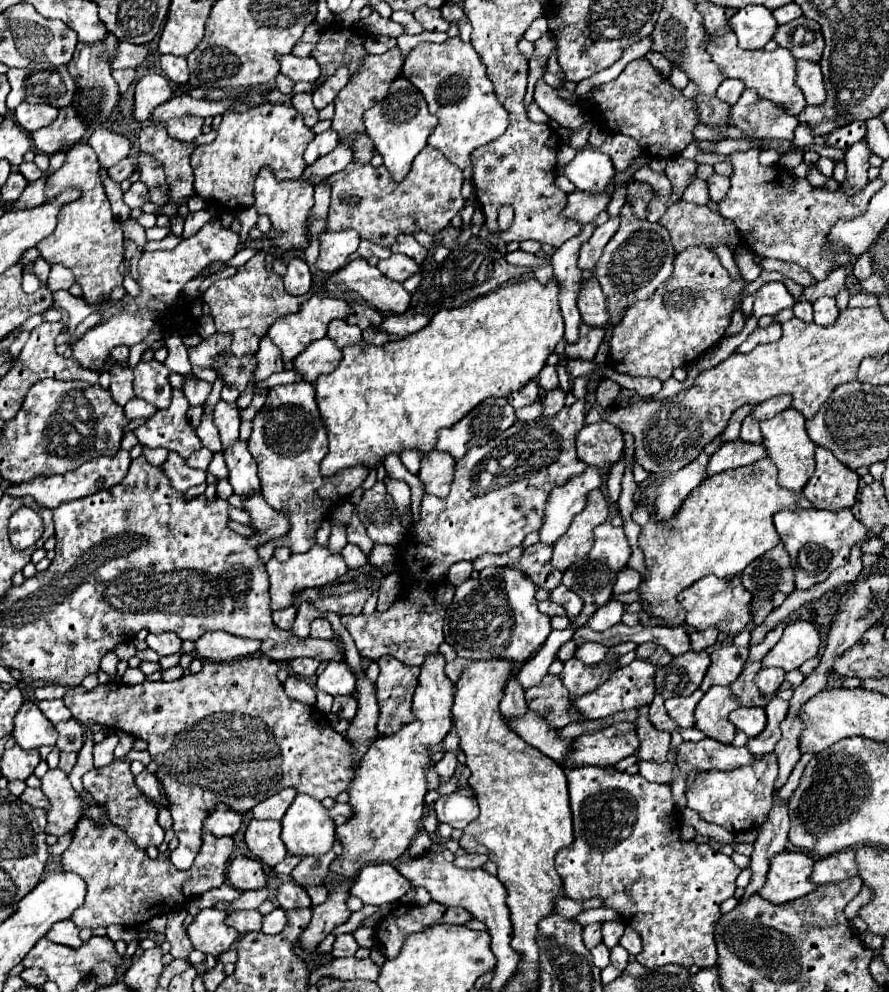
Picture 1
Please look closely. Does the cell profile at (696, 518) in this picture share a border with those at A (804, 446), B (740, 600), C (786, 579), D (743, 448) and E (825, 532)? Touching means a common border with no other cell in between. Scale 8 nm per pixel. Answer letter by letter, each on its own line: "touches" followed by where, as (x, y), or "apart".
A: touches (776, 477)
B: touches (696, 581)
C: touches (759, 557)
D: touches (738, 466)
E: touches (774, 524)

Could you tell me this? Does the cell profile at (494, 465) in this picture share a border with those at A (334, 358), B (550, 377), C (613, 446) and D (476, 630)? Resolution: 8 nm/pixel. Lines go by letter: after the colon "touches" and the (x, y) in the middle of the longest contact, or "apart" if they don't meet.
A: apart
B: apart
C: touches (575, 447)
D: touches (443, 623)

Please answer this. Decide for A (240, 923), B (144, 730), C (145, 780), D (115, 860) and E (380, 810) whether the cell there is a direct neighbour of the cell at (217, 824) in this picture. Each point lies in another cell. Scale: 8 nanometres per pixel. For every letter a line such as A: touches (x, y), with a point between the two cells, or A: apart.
A: apart
B: touches (205, 818)
C: apart
D: touches (217, 835)
E: apart

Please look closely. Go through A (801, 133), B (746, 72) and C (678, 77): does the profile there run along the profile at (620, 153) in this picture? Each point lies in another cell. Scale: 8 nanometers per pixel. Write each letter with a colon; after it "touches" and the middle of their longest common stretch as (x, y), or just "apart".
A: apart
B: apart
C: apart

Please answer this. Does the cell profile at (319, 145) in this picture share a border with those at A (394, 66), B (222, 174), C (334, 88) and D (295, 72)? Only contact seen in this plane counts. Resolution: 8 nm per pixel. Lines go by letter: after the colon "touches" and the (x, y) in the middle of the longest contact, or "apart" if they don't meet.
A: touches (336, 134)
B: touches (305, 149)
C: apart
D: apart

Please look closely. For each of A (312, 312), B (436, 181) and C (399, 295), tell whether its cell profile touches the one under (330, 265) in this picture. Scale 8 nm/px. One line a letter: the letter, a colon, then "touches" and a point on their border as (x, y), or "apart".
A: apart
B: touches (346, 230)
C: touches (340, 268)

